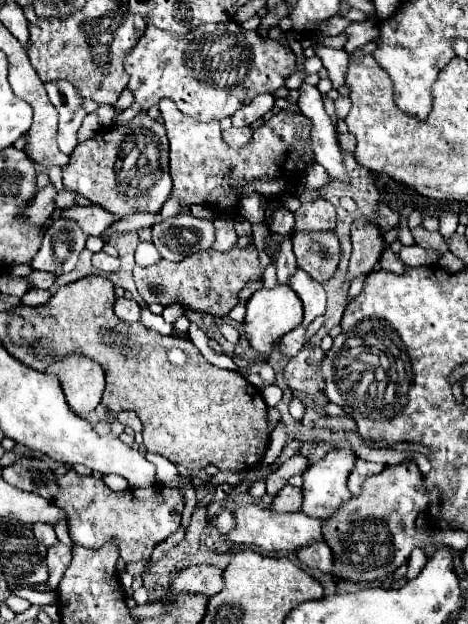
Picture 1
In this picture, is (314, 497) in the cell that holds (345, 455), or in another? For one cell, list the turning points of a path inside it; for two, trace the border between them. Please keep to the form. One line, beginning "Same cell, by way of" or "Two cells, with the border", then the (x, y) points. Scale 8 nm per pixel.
Same cell, by way of (330, 475)

